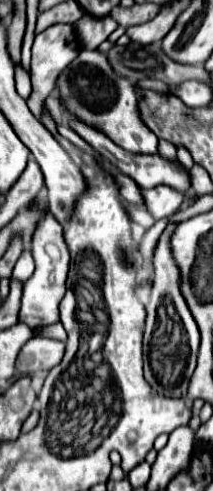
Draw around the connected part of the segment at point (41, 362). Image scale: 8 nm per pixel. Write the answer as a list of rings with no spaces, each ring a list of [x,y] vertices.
[[[33,337],[21,349],[17,357],[17,373],[29,375],[33,371],[51,371],[57,363],[61,363],[65,353],[65,343],[47,339],[47,337]]]

